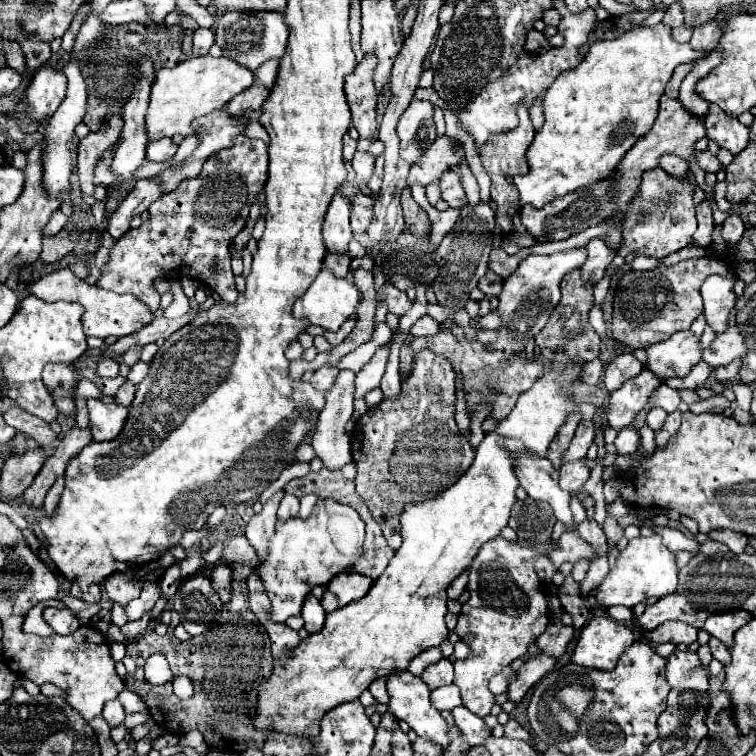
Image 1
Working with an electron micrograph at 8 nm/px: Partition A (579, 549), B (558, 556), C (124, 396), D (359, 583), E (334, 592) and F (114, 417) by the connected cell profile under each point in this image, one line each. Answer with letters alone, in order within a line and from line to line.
A B
C
D E
F

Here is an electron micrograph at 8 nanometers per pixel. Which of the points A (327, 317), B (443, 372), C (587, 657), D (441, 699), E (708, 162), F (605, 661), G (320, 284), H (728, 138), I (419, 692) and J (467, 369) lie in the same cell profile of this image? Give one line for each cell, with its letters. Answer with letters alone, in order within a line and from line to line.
A G
B
C F
D
E
H
I
J

